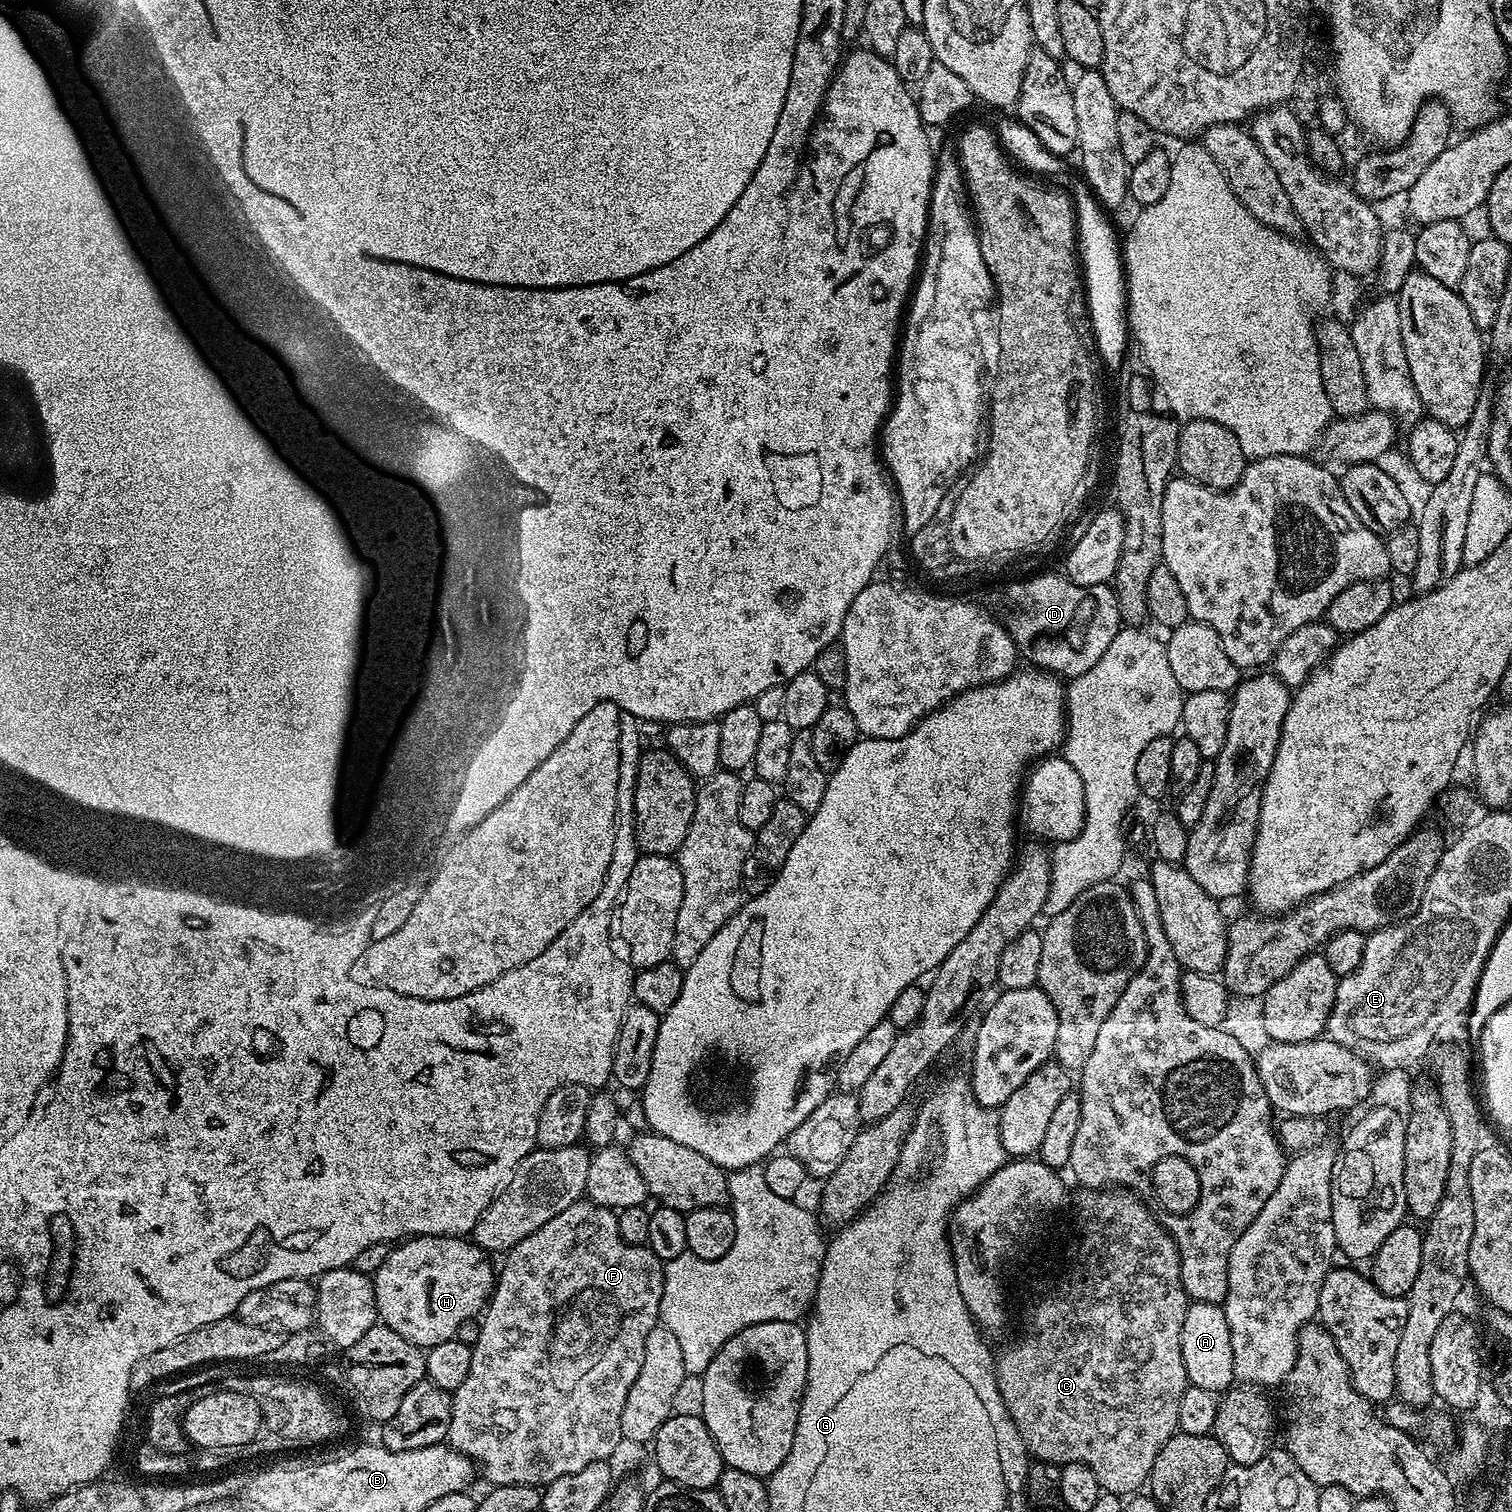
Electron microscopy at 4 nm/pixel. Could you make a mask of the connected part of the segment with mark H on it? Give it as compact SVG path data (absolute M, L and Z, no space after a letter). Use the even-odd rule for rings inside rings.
M413 1236L397 1243L372 1281L379 1323L425 1350L453 1339L462 1322L481 1315L492 1295L494 1264L488 1260L489 1253L459 1236Z

